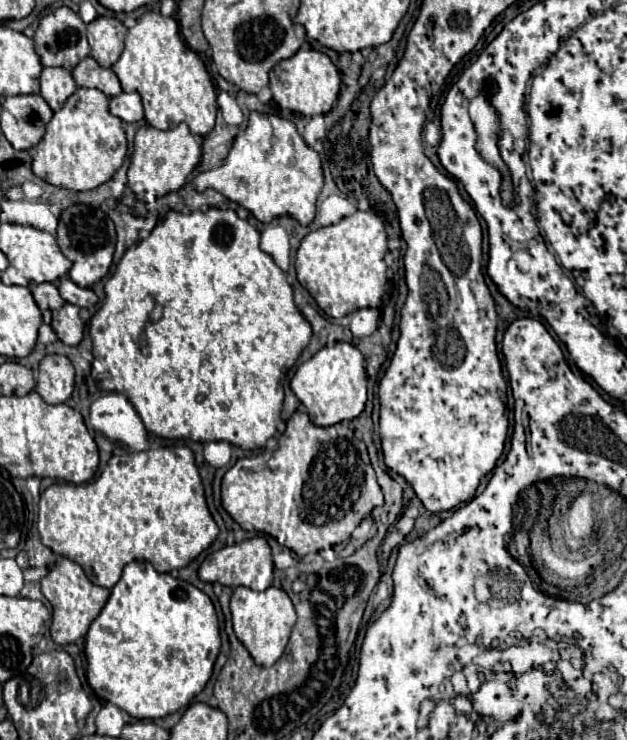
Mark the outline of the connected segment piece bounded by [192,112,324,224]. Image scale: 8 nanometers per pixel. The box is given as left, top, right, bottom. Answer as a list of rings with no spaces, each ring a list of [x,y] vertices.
[[[250,112],[248,126],[238,132],[224,164],[220,168],[200,172],[192,184],[196,192],[204,192],[206,188],[218,190],[228,200],[250,210],[264,224],[284,214],[290,214],[300,224],[310,224],[314,220],[324,176],[318,152],[302,140],[294,122],[276,114]]]

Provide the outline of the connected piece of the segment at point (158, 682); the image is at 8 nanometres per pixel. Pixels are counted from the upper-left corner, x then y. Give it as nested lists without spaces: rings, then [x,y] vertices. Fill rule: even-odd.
[[[130,562],[124,568],[122,578],[112,588],[106,606],[102,608],[102,612],[98,614],[98,618],[90,624],[90,630],[86,634],[86,648],[84,648],[84,652],[86,652],[86,662],[88,662],[88,666],[86,666],[88,684],[92,686],[92,690],[96,692],[96,696],[100,700],[106,700],[106,702],[110,702],[110,704],[126,710],[132,718],[138,718],[138,720],[156,720],[156,718],[174,714],[180,708],[188,706],[190,700],[204,690],[204,686],[206,686],[206,682],[208,682],[208,678],[212,674],[214,660],[216,660],[216,656],[220,652],[220,628],[218,628],[218,618],[216,618],[214,604],[212,604],[212,600],[202,590],[198,590],[190,582],[180,580],[180,578],[174,578],[168,572],[156,572],[156,568],[150,562]]]

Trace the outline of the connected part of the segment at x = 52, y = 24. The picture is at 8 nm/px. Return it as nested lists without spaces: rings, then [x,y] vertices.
[[[66,6],[40,20],[40,26],[34,34],[34,44],[42,66],[60,66],[72,70],[90,54],[86,24]]]

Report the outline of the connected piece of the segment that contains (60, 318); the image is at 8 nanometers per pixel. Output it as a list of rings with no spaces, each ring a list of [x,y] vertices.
[[[64,304],[62,308],[52,312],[52,328],[58,338],[68,346],[78,346],[84,336],[84,322],[80,320],[78,306]]]

